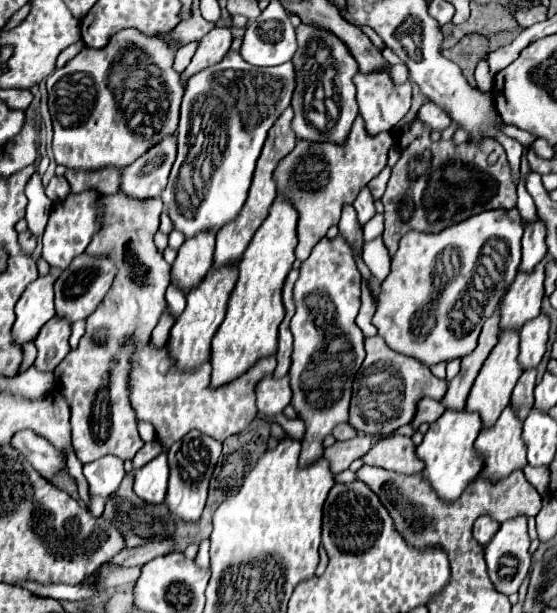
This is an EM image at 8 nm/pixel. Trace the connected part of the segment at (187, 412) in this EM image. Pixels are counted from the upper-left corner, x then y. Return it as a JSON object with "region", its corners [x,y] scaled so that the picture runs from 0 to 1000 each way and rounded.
{"region":[[[259,561],[248,564],[233,607],[237,623],[233,656],[241,656],[248,685],[262,685],[276,695],[284,711],[280,718],[291,728],[291,737],[302,737],[302,731],[345,698],[402,721],[409,711],[434,705],[460,682],[460,626],[474,613],[485,613],[492,600],[496,600],[492,581],[470,584],[456,600],[449,600],[449,607],[442,607],[427,620],[391,636],[381,636],[373,591],[363,594],[355,604],[323,607],[302,584],[298,568],[280,571],[269,561]]]}

